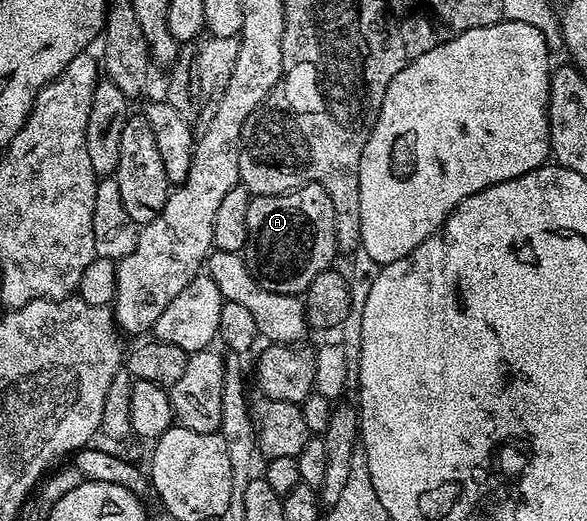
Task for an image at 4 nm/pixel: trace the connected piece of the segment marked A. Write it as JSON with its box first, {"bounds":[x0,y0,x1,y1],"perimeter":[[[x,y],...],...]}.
{"bounds":[244,184,337,296],"perimeter":[[[318,184],[251,199],[244,259],[264,290],[289,296],[305,293],[312,278],[331,267],[337,246],[332,198]]]}

